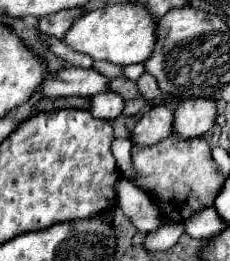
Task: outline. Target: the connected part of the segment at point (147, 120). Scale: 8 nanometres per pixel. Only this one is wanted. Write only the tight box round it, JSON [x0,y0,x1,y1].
[131,106,173,146]

